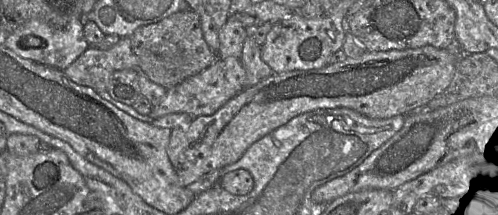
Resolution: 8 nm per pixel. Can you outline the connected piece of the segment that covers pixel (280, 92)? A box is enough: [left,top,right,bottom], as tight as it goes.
[167,45,461,187]

